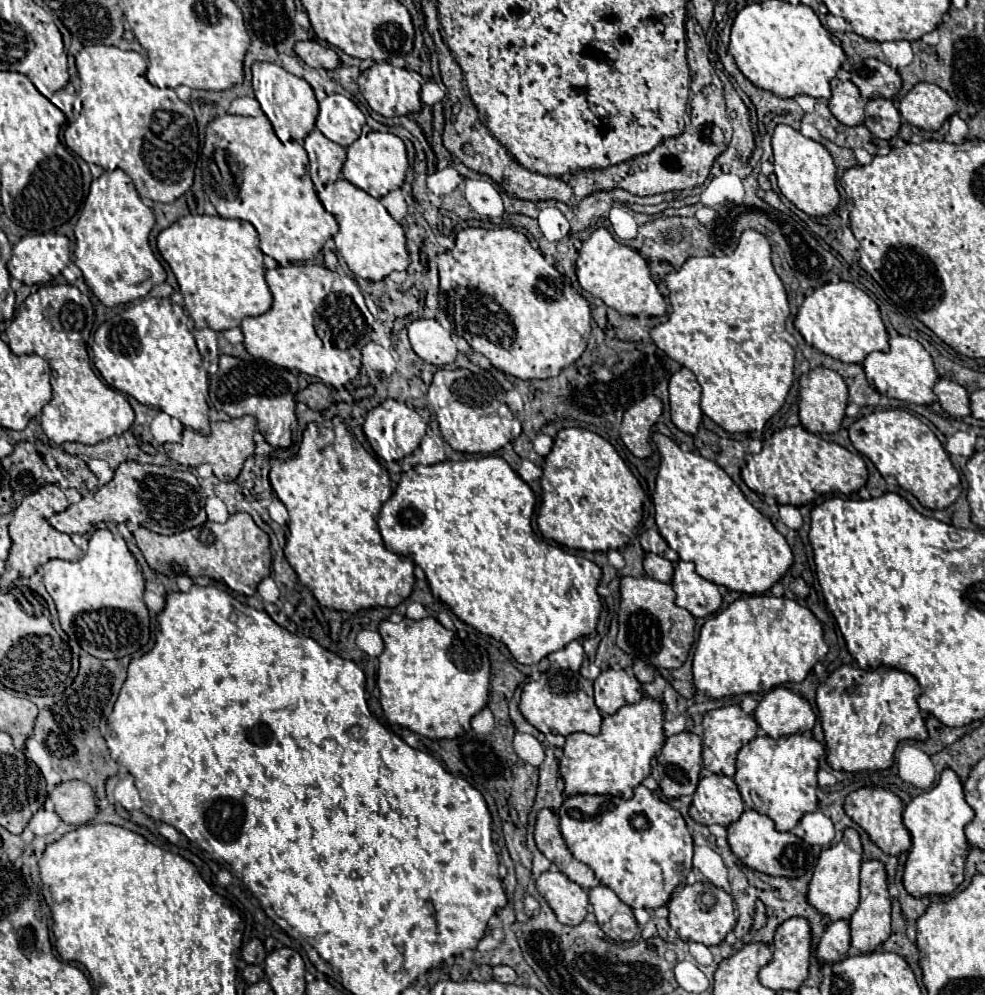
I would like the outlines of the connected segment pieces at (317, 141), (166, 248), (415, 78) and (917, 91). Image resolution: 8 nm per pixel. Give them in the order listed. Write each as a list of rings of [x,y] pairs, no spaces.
[[[313,130],[305,138],[305,150],[309,154],[317,156],[319,178],[323,184],[331,184],[331,182],[339,180],[339,174],[341,174],[341,168],[345,162],[345,148],[343,146],[331,142],[319,130]]]
[[[189,214],[157,236],[157,248],[179,282],[185,308],[197,330],[211,328],[221,332],[235,328],[243,318],[261,316],[271,308],[273,300],[265,282],[259,236],[249,222]]]
[[[379,62],[367,68],[365,72],[361,72],[361,76],[357,78],[357,84],[367,104],[381,116],[403,116],[403,114],[413,114],[421,110],[419,90],[421,90],[423,78],[413,70],[397,68],[397,66],[391,66],[389,62]]]
[[[921,82],[903,96],[899,112],[905,122],[917,128],[939,130],[943,122],[957,112],[957,104],[937,84]]]

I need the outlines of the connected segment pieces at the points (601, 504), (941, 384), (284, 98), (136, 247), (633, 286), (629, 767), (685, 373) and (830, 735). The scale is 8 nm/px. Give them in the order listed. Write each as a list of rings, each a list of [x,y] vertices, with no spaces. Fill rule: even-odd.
[[[585,428],[557,432],[549,456],[545,456],[543,504],[537,514],[539,532],[557,544],[577,550],[611,550],[625,546],[641,522],[643,488],[617,450],[599,434]]]
[[[947,378],[937,380],[937,384],[933,386],[933,392],[939,398],[941,408],[949,414],[949,416],[969,416],[969,394],[961,384],[955,384]]]
[[[255,62],[253,64],[253,90],[255,98],[261,104],[261,110],[275,128],[277,138],[283,144],[303,144],[303,138],[315,128],[315,118],[319,112],[317,98],[313,88],[299,76],[293,76],[279,64]]]
[[[117,168],[113,172],[105,172],[103,176],[93,180],[85,206],[81,208],[79,222],[74,227],[77,242],[75,242],[73,262],[83,272],[87,286],[101,300],[101,304],[109,308],[119,306],[119,304],[129,304],[133,300],[147,296],[153,286],[165,282],[165,270],[161,262],[153,256],[153,250],[149,246],[149,232],[153,224],[155,224],[155,218],[153,218],[151,208],[143,204],[143,200],[139,198],[133,186],[133,180],[123,170]]]
[[[605,226],[593,230],[589,240],[583,242],[575,266],[581,288],[591,296],[601,298],[609,308],[615,308],[621,314],[647,314],[647,316],[665,314],[667,304],[651,278],[647,262],[639,256],[639,252],[617,242]]]
[[[643,698],[637,704],[625,704],[615,714],[605,716],[597,736],[575,732],[567,736],[559,772],[565,782],[565,796],[577,794],[611,794],[619,798],[633,798],[635,786],[651,772],[651,760],[661,750],[663,736],[663,708],[653,698]]]
[[[687,368],[675,372],[669,380],[669,404],[671,420],[685,434],[697,434],[701,424],[701,386],[695,374]]]
[[[841,666],[833,674],[829,674],[827,680],[817,688],[817,696],[815,696],[823,734],[825,734],[825,744],[827,744],[827,764],[833,770],[843,770],[843,772],[887,770],[893,764],[893,754],[901,740],[925,742],[927,728],[921,710],[917,706],[917,698],[921,696],[921,692],[923,688],[911,674],[893,668],[877,668],[867,672],[853,666]]]

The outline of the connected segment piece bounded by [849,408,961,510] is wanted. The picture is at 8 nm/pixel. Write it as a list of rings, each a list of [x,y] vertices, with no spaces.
[[[881,410],[859,418],[849,428],[851,444],[865,454],[883,476],[895,476],[899,486],[911,492],[925,508],[943,510],[961,494],[961,480],[939,438],[917,416],[905,410]]]

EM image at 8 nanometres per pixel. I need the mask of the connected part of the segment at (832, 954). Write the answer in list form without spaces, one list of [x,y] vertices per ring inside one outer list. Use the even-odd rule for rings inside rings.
[[[837,920],[837,922],[831,922],[821,940],[819,940],[819,946],[817,946],[817,962],[823,966],[823,964],[835,964],[835,962],[841,962],[845,956],[847,956],[847,950],[849,950],[849,922],[847,920]]]

